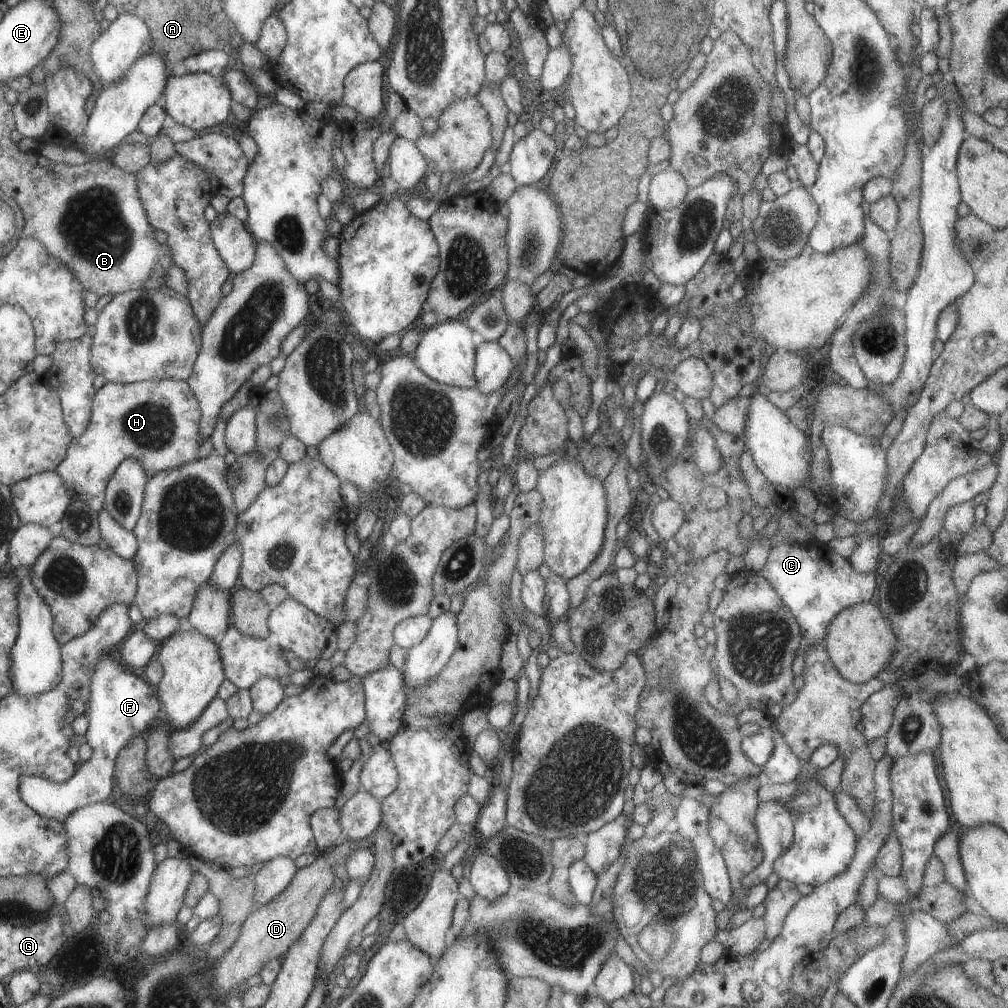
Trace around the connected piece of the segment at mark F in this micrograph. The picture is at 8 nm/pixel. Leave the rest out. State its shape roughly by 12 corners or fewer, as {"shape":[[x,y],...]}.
{"shape":[[115,656],[86,704],[92,757],[65,783],[23,776],[24,801],[64,825],[115,792],[115,759],[161,710]]}

